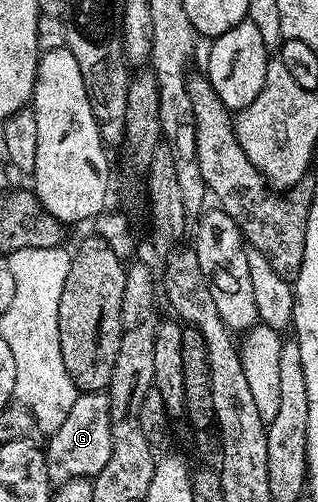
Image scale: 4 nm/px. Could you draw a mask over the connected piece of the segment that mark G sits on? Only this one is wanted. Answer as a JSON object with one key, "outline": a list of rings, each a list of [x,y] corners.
{"outline":[[[78,393],[75,404],[71,404],[71,412],[67,412],[67,420],[59,424],[55,433],[48,435],[47,442],[49,446],[44,447],[47,472],[54,484],[76,478],[96,478],[103,468],[107,468],[107,460],[111,460],[113,437],[108,393]]]}

